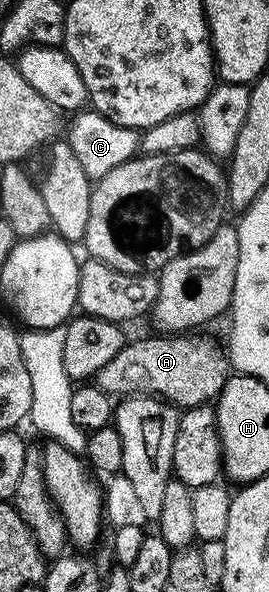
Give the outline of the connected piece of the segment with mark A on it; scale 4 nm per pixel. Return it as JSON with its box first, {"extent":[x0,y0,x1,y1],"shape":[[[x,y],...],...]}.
{"extent":[97,334,228,410],"shape":[[[160,334],[156,338],[146,336],[143,340],[131,339],[120,350],[120,354],[116,354],[116,358],[112,358],[112,362],[98,372],[97,387],[107,394],[130,394],[135,390],[155,388],[155,393],[167,392],[171,397],[166,396],[182,410],[217,401],[228,379],[227,357],[223,349],[221,352],[214,345],[197,340],[194,336],[197,335]]]}

